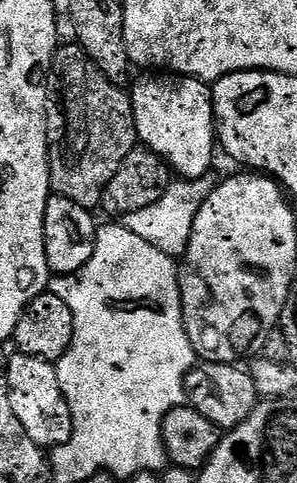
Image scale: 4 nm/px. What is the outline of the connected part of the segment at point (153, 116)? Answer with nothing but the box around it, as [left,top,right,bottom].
[127,76,211,179]

